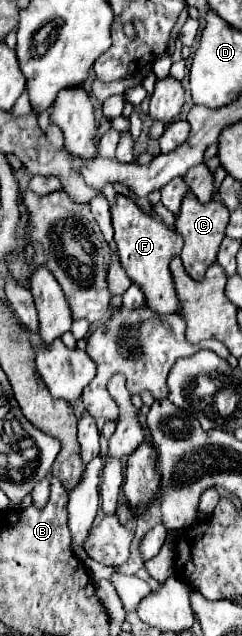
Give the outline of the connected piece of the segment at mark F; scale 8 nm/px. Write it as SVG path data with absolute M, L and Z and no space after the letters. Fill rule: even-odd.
M116 195L116 201L110 205L110 215L112 215L112 227L114 227L114 241L118 247L118 257L120 263L126 271L126 275L142 287L146 295L146 303L150 309L156 313L174 313L180 309L180 303L176 299L174 283L170 277L168 263L172 257L180 255L184 239L168 229L162 221L150 217L144 213L130 197L126 195Z

